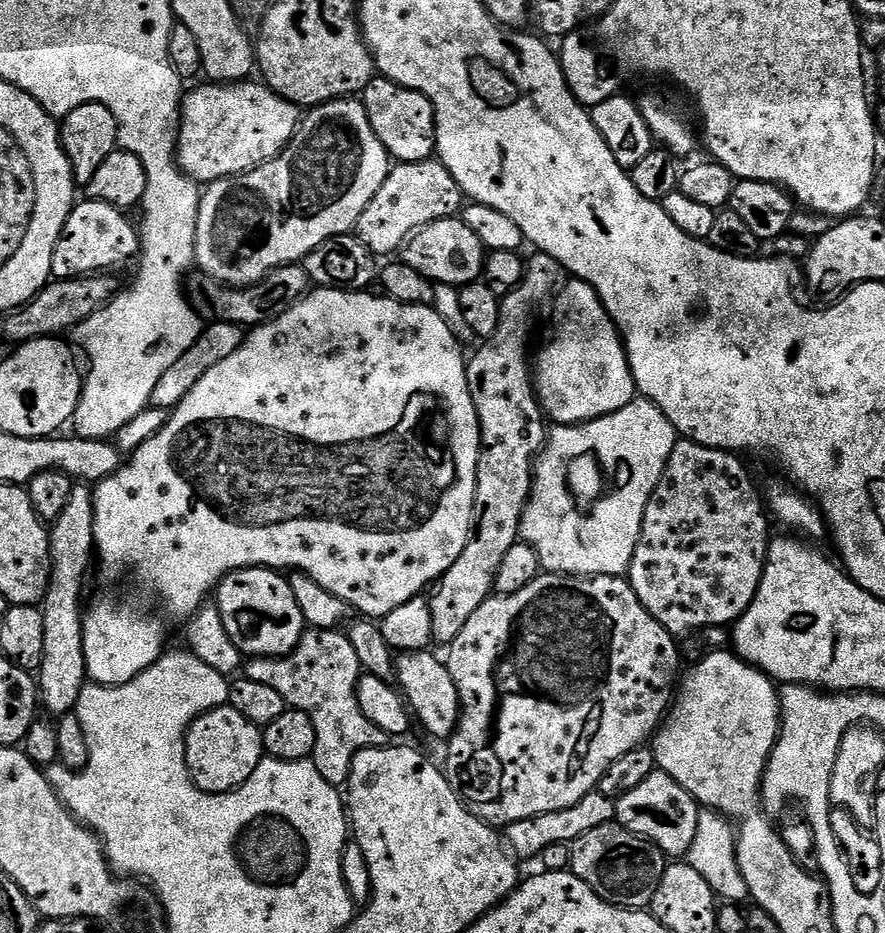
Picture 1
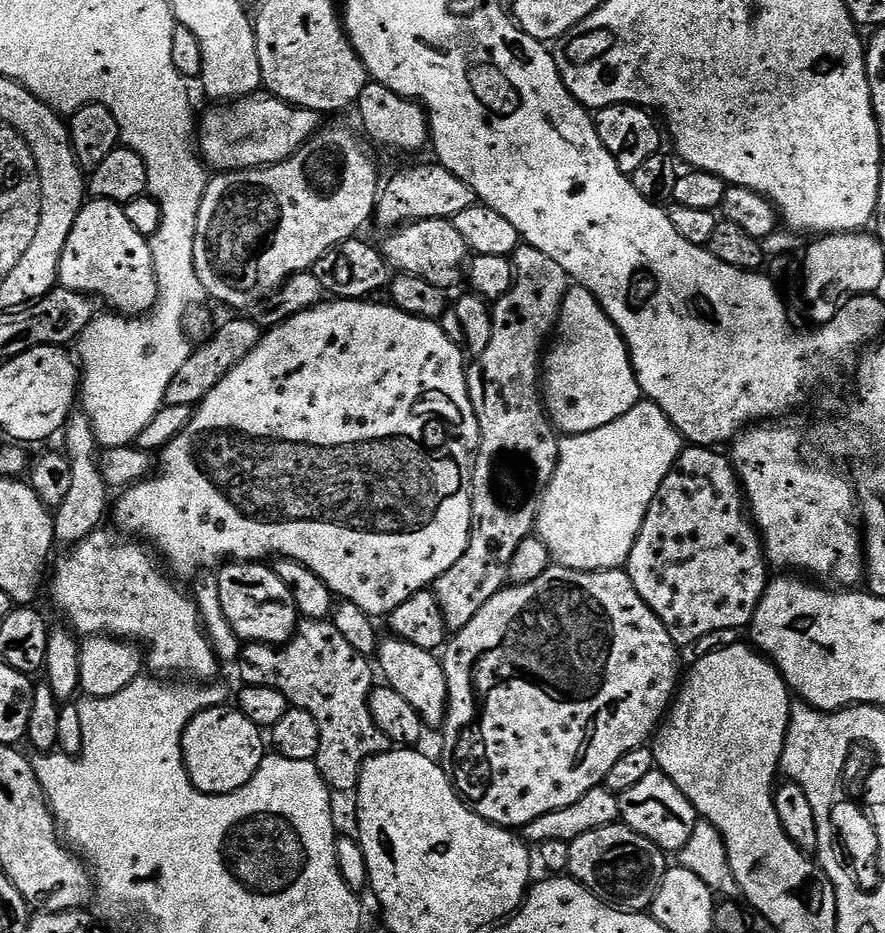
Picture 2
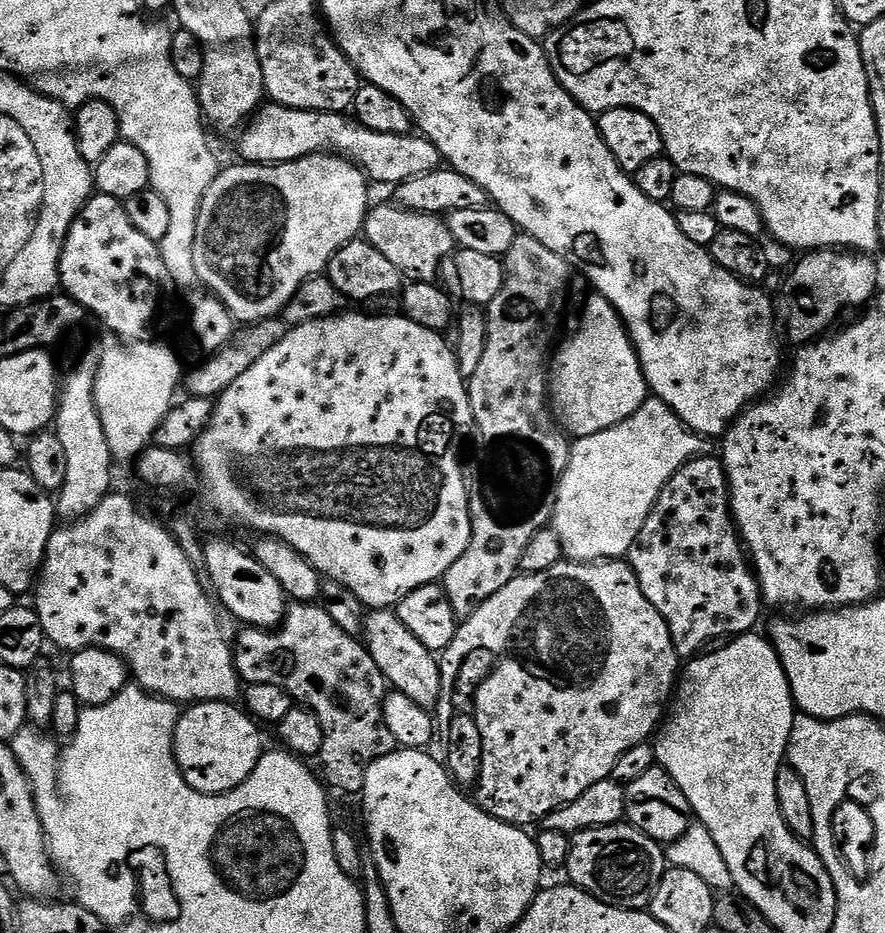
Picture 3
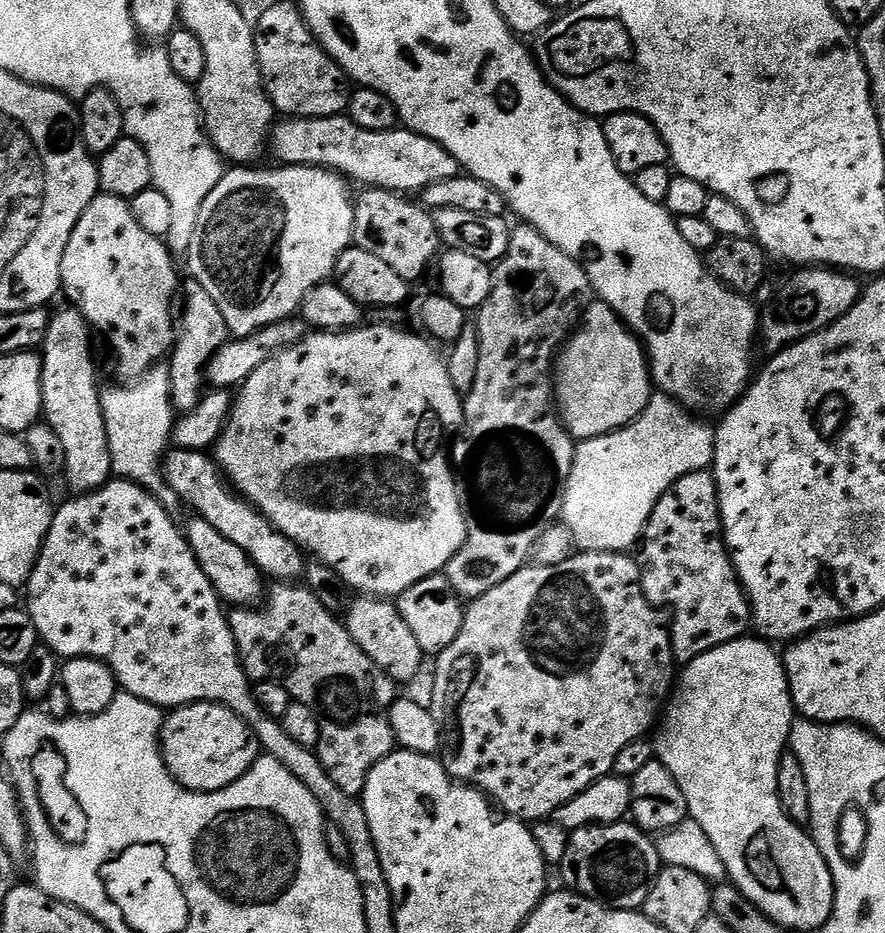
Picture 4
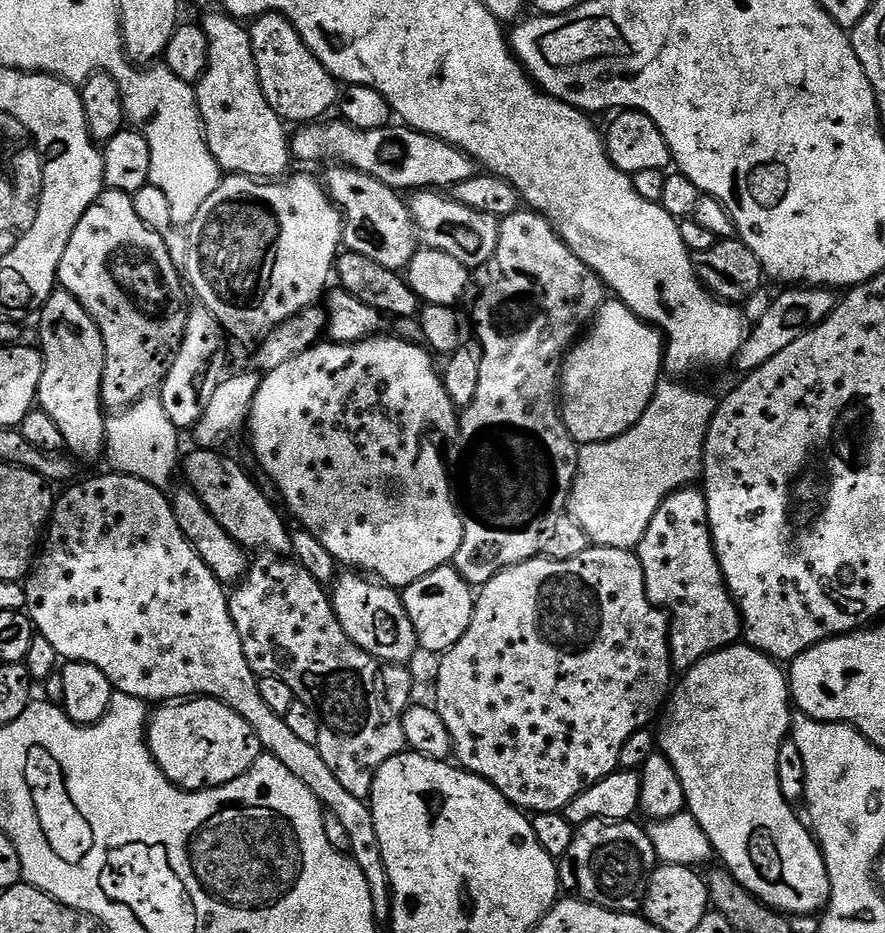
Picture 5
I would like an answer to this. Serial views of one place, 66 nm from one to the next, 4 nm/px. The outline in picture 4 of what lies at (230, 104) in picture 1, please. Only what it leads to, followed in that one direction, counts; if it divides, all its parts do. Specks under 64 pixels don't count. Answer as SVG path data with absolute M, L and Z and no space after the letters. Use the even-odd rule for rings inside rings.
M341 114L338 116L327 116L326 118L310 118L309 120L301 120L299 118L284 118L273 127L270 133L270 152L277 156L281 165L287 166L289 164L297 164L298 166L312 166L314 168L330 168L334 172L340 173L341 176L347 178L349 181L364 184L360 186L367 186L368 188L384 188L387 192L394 192L397 194L412 194L408 192L416 192L416 194L423 193L424 189L429 188L434 182L446 182L446 178L454 178L461 175L462 169L460 163L454 158L454 154L450 154L450 150L443 148L438 142L434 142L430 138L426 138L417 132L411 132L409 128L397 126L390 130L362 130L362 126L358 126L353 120L349 120L347 115Z

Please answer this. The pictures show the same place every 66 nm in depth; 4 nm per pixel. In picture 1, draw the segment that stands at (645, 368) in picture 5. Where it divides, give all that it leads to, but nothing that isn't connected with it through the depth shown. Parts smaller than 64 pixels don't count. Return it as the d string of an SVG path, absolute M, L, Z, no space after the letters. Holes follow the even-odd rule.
M569 279L555 301L555 308L556 333L553 334L552 341L541 350L540 361L537 364L535 361L534 364L536 398L545 417L556 426L585 424L587 420L597 420L606 414L614 414L614 410L622 410L622 406L637 399L636 383L628 365L628 354L624 350L620 329L610 318L596 291L586 282Z

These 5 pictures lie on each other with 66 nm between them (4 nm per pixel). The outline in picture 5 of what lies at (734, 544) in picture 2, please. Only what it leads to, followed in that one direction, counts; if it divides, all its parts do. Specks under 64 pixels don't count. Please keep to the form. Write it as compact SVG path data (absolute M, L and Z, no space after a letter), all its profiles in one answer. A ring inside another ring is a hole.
M696 486L679 488L658 506L654 518L650 518L650 526L646 526L646 534L640 539L638 555L642 562L642 574L646 578L646 594L648 601L661 610L666 610L670 617L668 645L672 667L683 674L696 665L699 660L715 652L721 652L737 643L742 636L740 611L724 581L720 563L714 550L714 542L708 525L708 511L703 491Z

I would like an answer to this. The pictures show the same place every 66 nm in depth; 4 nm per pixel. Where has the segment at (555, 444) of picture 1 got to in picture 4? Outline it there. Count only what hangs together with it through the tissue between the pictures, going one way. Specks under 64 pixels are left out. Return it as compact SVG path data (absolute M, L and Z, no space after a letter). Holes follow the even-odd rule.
M657 391L625 428L576 444L562 523L576 539L577 549L622 553L635 549L658 498L678 478L711 469L716 429L692 416L680 401Z

